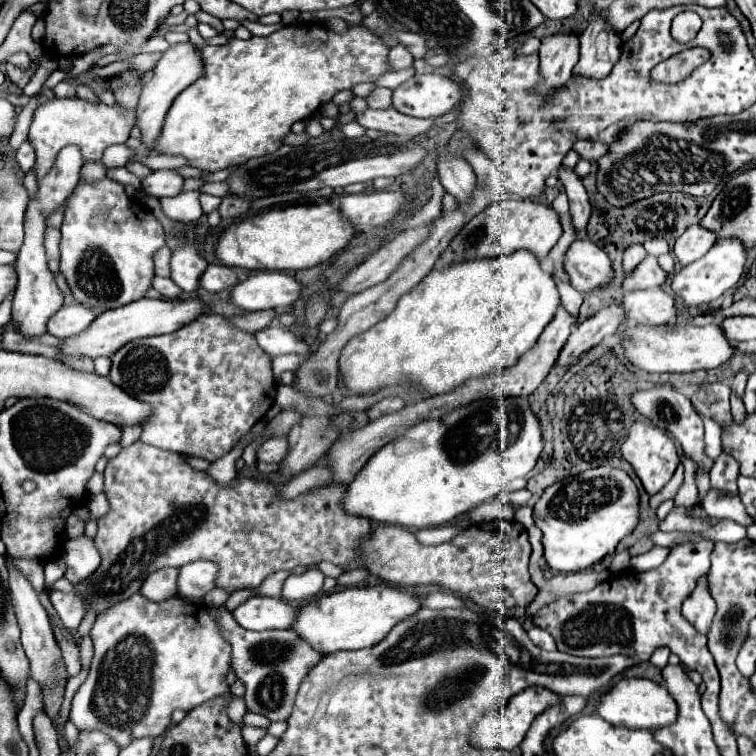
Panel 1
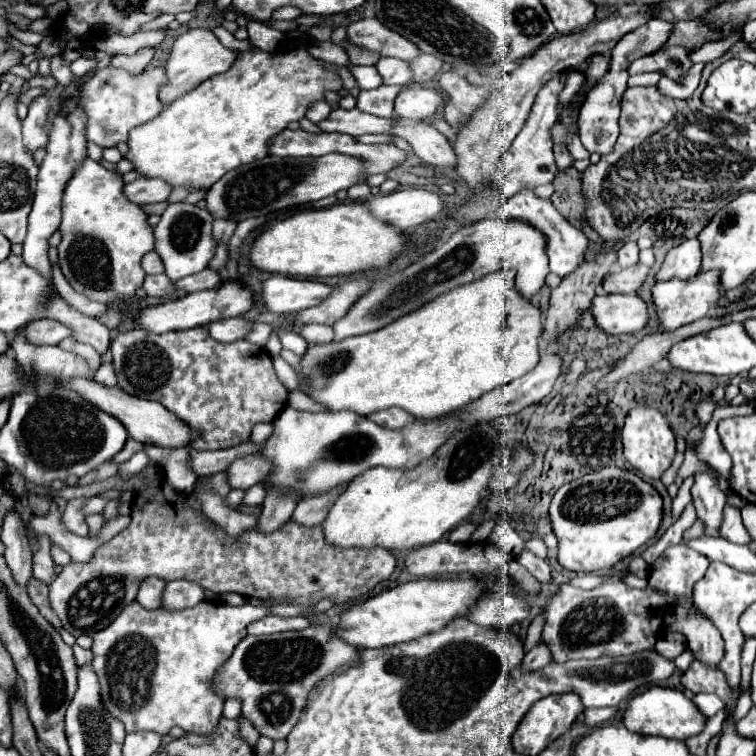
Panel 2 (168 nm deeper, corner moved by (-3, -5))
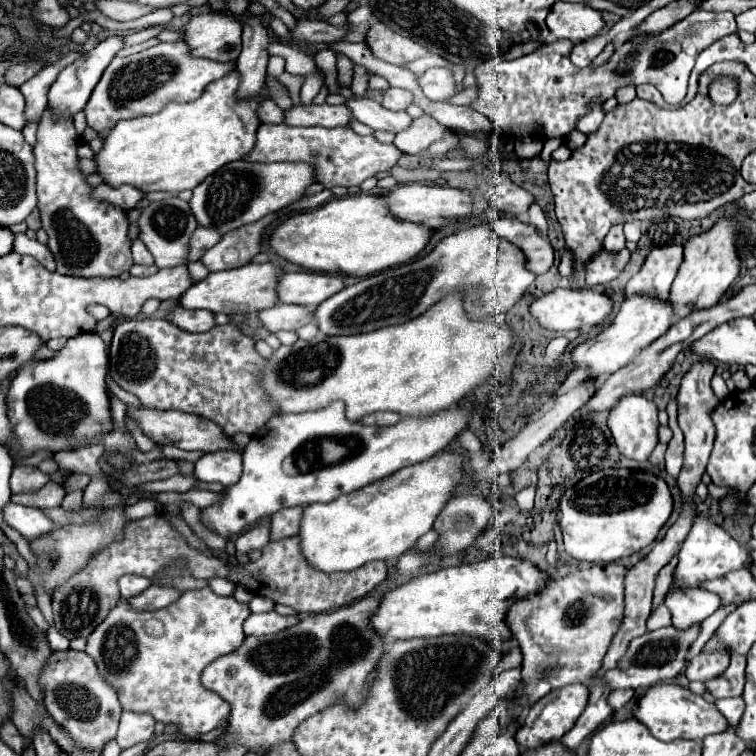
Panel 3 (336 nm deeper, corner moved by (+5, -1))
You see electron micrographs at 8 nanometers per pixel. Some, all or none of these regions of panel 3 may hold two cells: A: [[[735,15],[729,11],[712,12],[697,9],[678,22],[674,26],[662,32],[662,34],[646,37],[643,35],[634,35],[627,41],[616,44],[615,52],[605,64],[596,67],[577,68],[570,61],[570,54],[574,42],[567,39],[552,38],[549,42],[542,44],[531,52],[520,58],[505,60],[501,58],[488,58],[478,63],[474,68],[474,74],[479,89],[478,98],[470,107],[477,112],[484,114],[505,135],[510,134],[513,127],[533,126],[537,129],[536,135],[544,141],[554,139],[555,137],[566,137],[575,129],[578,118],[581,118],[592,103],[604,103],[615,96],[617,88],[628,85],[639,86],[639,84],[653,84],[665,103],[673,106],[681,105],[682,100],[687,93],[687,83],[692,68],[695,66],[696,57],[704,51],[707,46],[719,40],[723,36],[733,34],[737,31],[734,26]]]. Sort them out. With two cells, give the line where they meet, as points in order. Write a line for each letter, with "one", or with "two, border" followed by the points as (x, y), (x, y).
A: one

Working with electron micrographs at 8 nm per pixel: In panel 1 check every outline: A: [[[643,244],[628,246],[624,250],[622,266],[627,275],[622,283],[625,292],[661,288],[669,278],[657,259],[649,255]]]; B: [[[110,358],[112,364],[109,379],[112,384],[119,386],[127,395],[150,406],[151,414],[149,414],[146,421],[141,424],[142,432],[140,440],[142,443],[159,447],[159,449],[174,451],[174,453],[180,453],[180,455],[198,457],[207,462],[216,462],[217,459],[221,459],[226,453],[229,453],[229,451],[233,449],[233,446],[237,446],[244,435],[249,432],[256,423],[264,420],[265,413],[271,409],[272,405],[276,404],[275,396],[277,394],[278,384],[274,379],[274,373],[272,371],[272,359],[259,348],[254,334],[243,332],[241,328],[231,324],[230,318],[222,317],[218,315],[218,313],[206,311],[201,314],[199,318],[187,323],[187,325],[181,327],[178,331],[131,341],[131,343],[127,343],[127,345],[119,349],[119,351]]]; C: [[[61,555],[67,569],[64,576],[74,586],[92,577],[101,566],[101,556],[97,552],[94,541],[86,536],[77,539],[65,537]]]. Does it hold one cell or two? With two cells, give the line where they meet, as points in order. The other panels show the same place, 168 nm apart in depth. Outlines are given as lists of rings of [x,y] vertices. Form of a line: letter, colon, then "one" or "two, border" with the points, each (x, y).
A: two, border (647, 253), (637, 264), (627, 275)
B: one
C: one

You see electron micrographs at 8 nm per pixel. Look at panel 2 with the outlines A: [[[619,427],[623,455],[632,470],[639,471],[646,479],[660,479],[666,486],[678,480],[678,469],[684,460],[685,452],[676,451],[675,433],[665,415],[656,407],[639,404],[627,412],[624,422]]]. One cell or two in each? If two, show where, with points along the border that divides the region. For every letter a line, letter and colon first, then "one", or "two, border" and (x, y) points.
A: two, border (676, 451), (671, 462), (659, 478)

